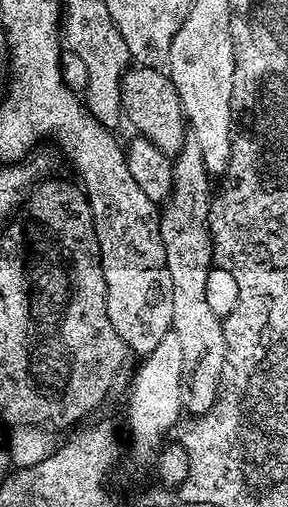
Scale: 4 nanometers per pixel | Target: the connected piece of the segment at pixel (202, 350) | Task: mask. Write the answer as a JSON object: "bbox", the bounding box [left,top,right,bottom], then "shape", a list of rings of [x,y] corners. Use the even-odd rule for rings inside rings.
{"bbox":[160,141,226,416],"shape":[[[188,141],[174,156],[172,164],[172,194],[160,211],[162,245],[166,249],[166,265],[170,274],[173,310],[172,330],[181,343],[183,391],[182,409],[191,416],[204,415],[213,407],[220,390],[224,371],[226,339],[221,316],[212,309],[206,298],[206,281],[214,265],[212,231],[208,227],[208,213],[214,198],[213,180],[202,161],[202,149],[195,141]]]}

